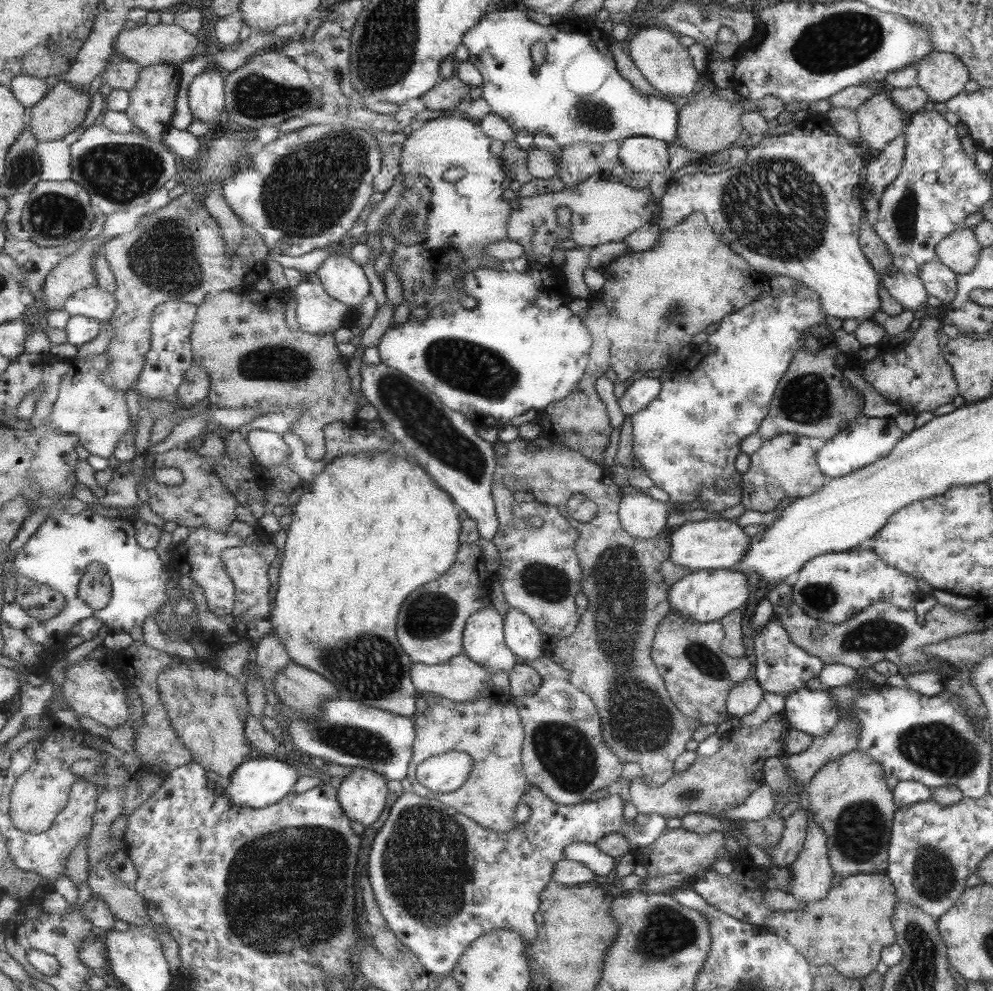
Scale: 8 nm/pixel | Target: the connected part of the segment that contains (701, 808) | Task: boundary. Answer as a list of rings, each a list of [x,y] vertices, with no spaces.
[[[780,713],[772,714],[763,724],[752,728],[752,726],[738,727],[728,734],[720,737],[721,745],[718,750],[710,756],[697,755],[693,763],[691,763],[683,772],[673,773],[661,786],[653,784],[647,785],[640,777],[635,777],[628,781],[628,793],[630,794],[630,804],[635,807],[637,814],[657,814],[661,819],[669,818],[681,819],[685,814],[709,814],[713,817],[722,817],[722,814],[743,805],[746,798],[750,796],[754,790],[763,785],[762,782],[762,764],[766,758],[780,755],[783,746],[779,732],[783,728],[783,715]]]

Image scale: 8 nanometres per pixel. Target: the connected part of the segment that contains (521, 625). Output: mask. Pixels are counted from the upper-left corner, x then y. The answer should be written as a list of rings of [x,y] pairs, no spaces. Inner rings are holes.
[[[509,607],[504,618],[506,643],[517,660],[522,662],[543,657],[541,635],[529,616],[521,612],[521,609]]]

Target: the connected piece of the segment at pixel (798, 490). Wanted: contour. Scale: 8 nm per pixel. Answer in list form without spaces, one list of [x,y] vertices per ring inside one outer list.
[[[782,434],[765,440],[761,446],[749,455],[749,468],[742,474],[741,506],[749,510],[769,512],[778,508],[785,500],[798,499],[813,494],[825,483],[825,476],[819,472],[818,462],[815,462],[816,451],[809,447],[807,437],[796,434]]]

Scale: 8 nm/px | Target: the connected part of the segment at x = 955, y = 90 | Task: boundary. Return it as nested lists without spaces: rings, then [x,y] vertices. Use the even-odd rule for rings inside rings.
[[[932,51],[916,69],[918,87],[933,102],[945,102],[961,93],[970,78],[964,62],[946,52]]]

